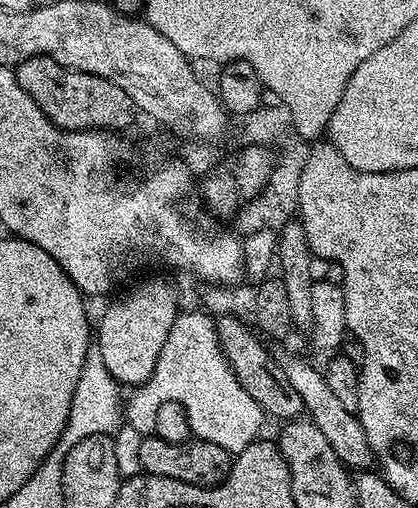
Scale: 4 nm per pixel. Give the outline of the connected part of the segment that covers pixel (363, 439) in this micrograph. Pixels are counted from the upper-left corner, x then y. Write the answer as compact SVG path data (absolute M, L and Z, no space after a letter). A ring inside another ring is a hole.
M300 356L286 357L282 360L282 367L288 385L292 387L293 392L302 394L302 402L307 415L312 423L318 426L318 430L326 434L326 442L334 446L334 454L338 454L340 461L352 470L371 469L374 464L372 447L365 428L360 424L360 417L356 412L346 410L346 406L342 406L341 400L331 392L330 386L326 386L323 371L319 367L315 368L314 365L307 364Z

